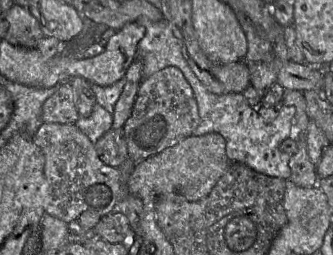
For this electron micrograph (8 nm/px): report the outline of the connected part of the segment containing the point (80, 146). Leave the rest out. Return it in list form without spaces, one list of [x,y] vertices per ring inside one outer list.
[[[42,123],[33,136],[34,143],[45,157],[44,174],[48,183],[46,213],[72,224],[83,212],[93,212],[100,217],[112,212],[121,194],[121,171],[104,164],[96,153],[95,145],[75,124]]]

